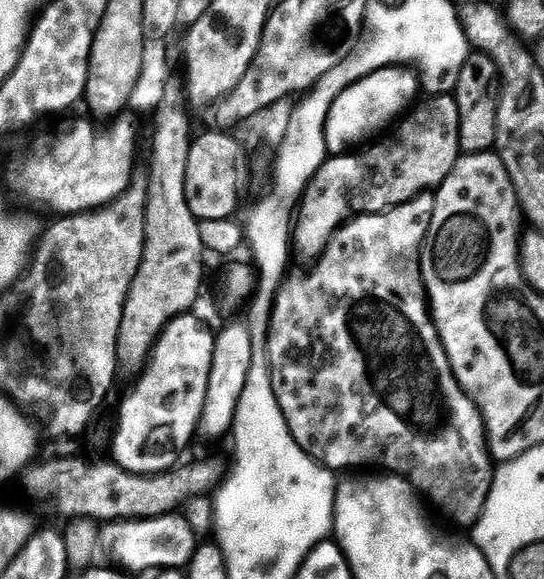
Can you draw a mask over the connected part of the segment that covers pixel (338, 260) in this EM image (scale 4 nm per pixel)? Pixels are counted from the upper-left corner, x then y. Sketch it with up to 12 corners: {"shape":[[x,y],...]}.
{"shape":[[436,195],[341,225],[269,321],[318,464],[472,526],[494,469],[421,283]]}

